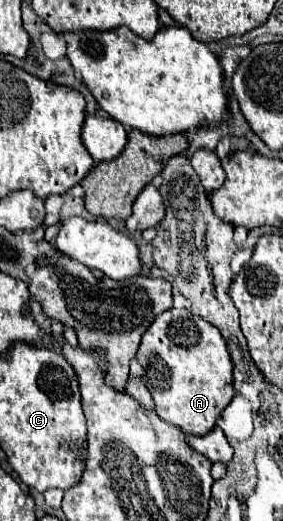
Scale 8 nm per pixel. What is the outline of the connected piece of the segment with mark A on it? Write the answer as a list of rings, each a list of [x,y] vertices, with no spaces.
[[[177,309],[161,313],[143,333],[137,359],[147,371],[143,379],[155,401],[157,415],[185,433],[209,433],[235,395],[227,343],[217,327],[197,315],[183,315]]]

